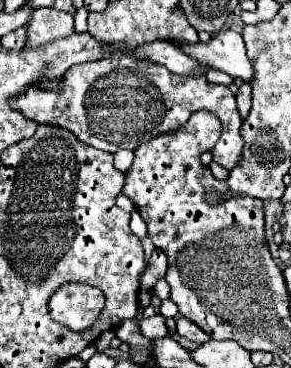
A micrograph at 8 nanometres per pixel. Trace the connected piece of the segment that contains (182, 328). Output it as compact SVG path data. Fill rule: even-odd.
M180 318L178 322L176 322L176 332L182 336L182 338L188 338L188 340L192 340L192 342L196 342L196 344L202 344L202 342L208 342L210 340L210 336L206 334L206 332L202 332L194 322L190 322L188 318Z

